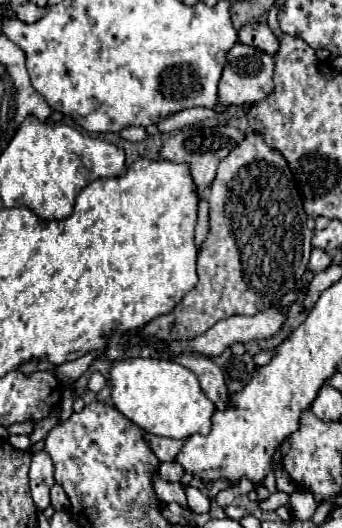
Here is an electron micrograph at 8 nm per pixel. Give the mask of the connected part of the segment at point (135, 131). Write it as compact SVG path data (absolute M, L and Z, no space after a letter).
M126 127L120 131L120 135L126 139L126 141L144 141L148 137L146 133L146 127Z

